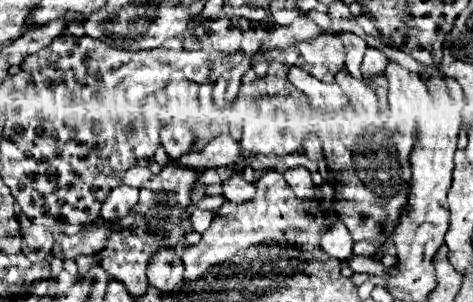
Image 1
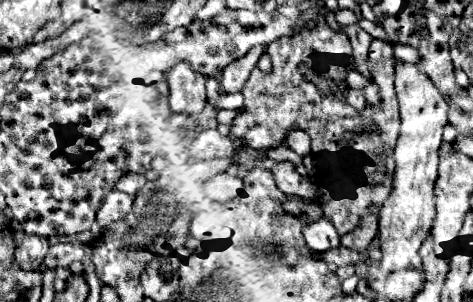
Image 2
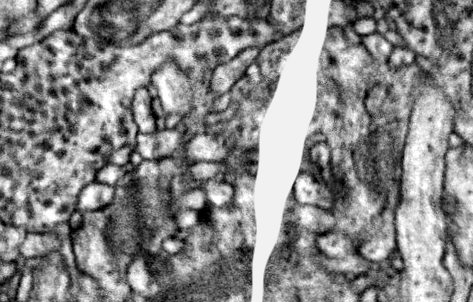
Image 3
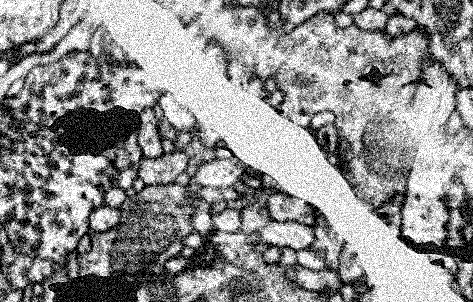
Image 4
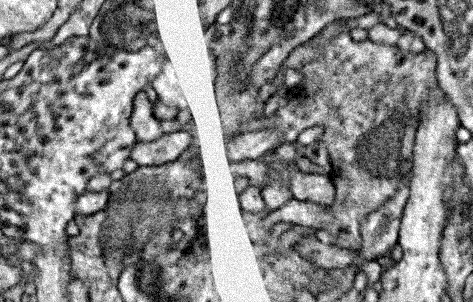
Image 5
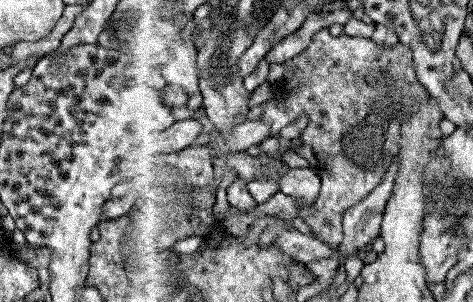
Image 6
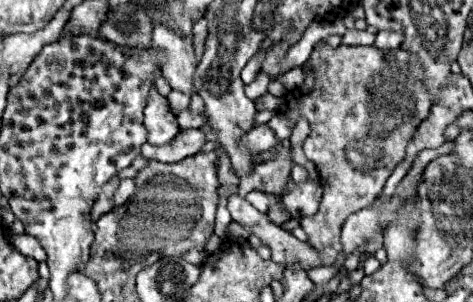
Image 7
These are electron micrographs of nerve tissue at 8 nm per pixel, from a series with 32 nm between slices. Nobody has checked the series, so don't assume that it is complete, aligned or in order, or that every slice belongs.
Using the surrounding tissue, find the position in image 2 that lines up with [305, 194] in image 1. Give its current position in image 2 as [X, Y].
[291, 187]

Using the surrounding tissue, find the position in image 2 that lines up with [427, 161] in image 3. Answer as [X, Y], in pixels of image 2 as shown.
[420, 153]

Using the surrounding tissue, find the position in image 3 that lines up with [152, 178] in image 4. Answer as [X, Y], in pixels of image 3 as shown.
[149, 153]

